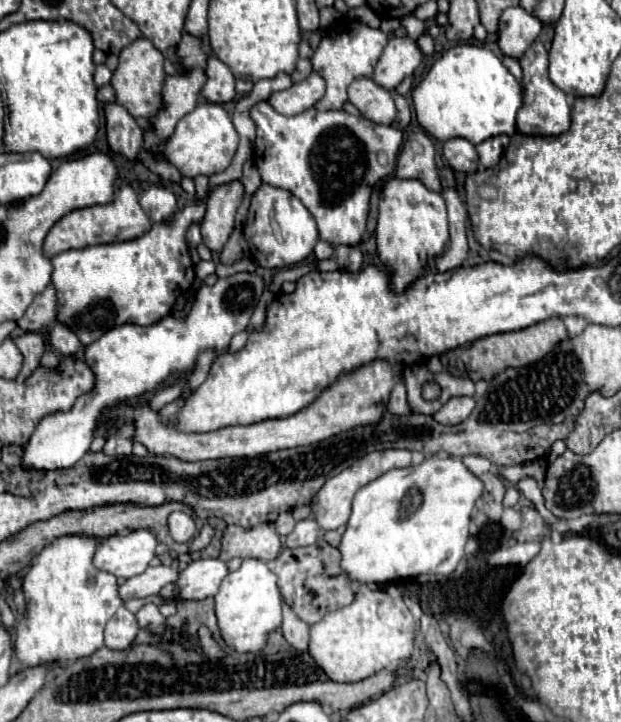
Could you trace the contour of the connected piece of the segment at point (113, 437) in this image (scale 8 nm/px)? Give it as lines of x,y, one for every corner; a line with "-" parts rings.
127,423
123,429
109,435
109,439
103,447
103,453
109,457
129,455
131,447
133,447
133,427
131,427
131,423

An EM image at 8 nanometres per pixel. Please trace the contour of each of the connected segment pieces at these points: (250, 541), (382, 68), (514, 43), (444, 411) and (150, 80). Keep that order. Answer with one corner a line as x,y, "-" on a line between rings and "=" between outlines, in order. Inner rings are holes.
259,523
251,529
239,525
227,525
221,539
221,561
233,557
253,557
261,561
271,561
281,551
281,539
273,523
=
393,37
385,47
379,63
375,65
373,79
383,83
383,87
395,89
405,77
413,75
423,59
423,53
415,39
411,37
=
509,7
503,11
501,27
499,27
499,47
505,55
519,59
523,51
537,39
543,23
527,13
523,7
=
455,397
455,399
449,399
433,415
433,419
437,423
443,423
443,425
455,425
455,423
461,423
463,419
467,419
469,413
473,411
473,407
475,407
475,399
473,397
=
145,37
127,45
119,55
119,67
113,73
111,85
117,95
117,103
123,105
133,117
151,117
161,105
161,85
165,79
163,55

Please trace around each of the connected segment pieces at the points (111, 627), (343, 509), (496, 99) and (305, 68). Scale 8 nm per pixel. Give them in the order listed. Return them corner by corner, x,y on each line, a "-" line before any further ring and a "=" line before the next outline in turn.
119,607
105,627
105,645
115,651
127,649
137,637
137,633
139,633
139,625
135,623
135,615
125,607
=
385,449
381,451
373,451
369,455
365,455
363,459
359,459
347,467
345,471
341,471
339,475
331,477
325,481
325,485
319,489
319,493
315,495
313,503
311,503
311,509
313,509
313,515
315,515
315,521
319,523
321,529
329,531
329,529
339,529
339,527
345,527
347,521
349,521
349,515
351,515
351,501
355,497
355,493
365,487
367,483
371,483
373,479
381,477
383,473
391,471
391,469
397,469
397,467
409,467
411,465
411,451
407,449
=
459,45
445,51
411,95
417,121
429,135
437,141
463,137
475,145
489,137
513,135
517,111
523,105
521,83
509,73
501,59
483,45
=
301,59
301,61
299,61
299,67
295,69
295,75
291,75
293,83
301,83
301,81
305,81
305,79
311,75
311,71
313,71
311,61
309,61
309,59

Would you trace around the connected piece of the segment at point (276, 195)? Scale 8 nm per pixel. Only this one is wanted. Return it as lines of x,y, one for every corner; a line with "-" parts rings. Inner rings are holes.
261,185
251,199
247,225
245,225
245,239
249,243
253,257
257,259
257,263
261,267
281,269
281,267
289,267
289,265
295,265
295,263
307,259
307,255
313,251
313,247
319,239
319,231
317,231
313,215
307,211
307,207
297,197
293,197
285,189
-
269,207
271,207
271,211
275,211
275,221
279,225
281,239
275,237
273,225
269,221

